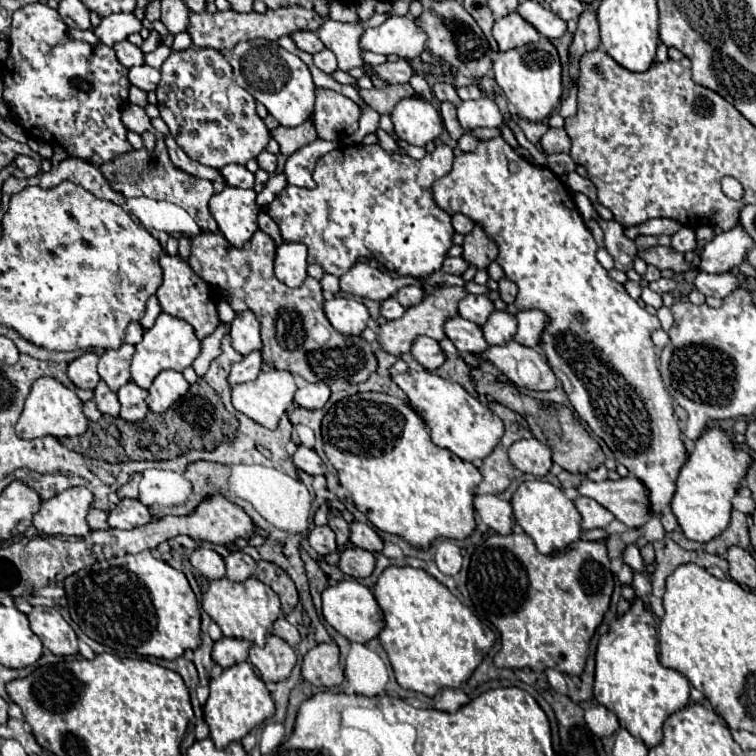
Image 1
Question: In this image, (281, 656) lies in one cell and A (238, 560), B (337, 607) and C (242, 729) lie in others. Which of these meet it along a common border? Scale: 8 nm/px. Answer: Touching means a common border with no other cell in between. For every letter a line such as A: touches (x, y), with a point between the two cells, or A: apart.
A: apart
B: apart
C: touches (257, 671)

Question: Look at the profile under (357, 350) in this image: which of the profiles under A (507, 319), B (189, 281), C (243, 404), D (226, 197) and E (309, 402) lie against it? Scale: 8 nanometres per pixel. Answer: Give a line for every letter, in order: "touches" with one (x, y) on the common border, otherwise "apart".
A: apart
B: touches (198, 274)
C: touches (285, 370)
D: touches (236, 246)
E: touches (317, 382)

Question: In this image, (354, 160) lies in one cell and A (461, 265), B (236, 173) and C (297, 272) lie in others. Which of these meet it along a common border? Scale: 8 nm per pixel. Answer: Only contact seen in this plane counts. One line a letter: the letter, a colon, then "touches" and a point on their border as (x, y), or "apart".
A: touches (442, 263)
B: apart
C: touches (304, 244)

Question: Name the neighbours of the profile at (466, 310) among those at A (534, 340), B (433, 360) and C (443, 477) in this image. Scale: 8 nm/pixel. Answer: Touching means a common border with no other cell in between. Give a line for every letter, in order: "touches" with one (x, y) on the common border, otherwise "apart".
A: apart
B: apart
C: apart

